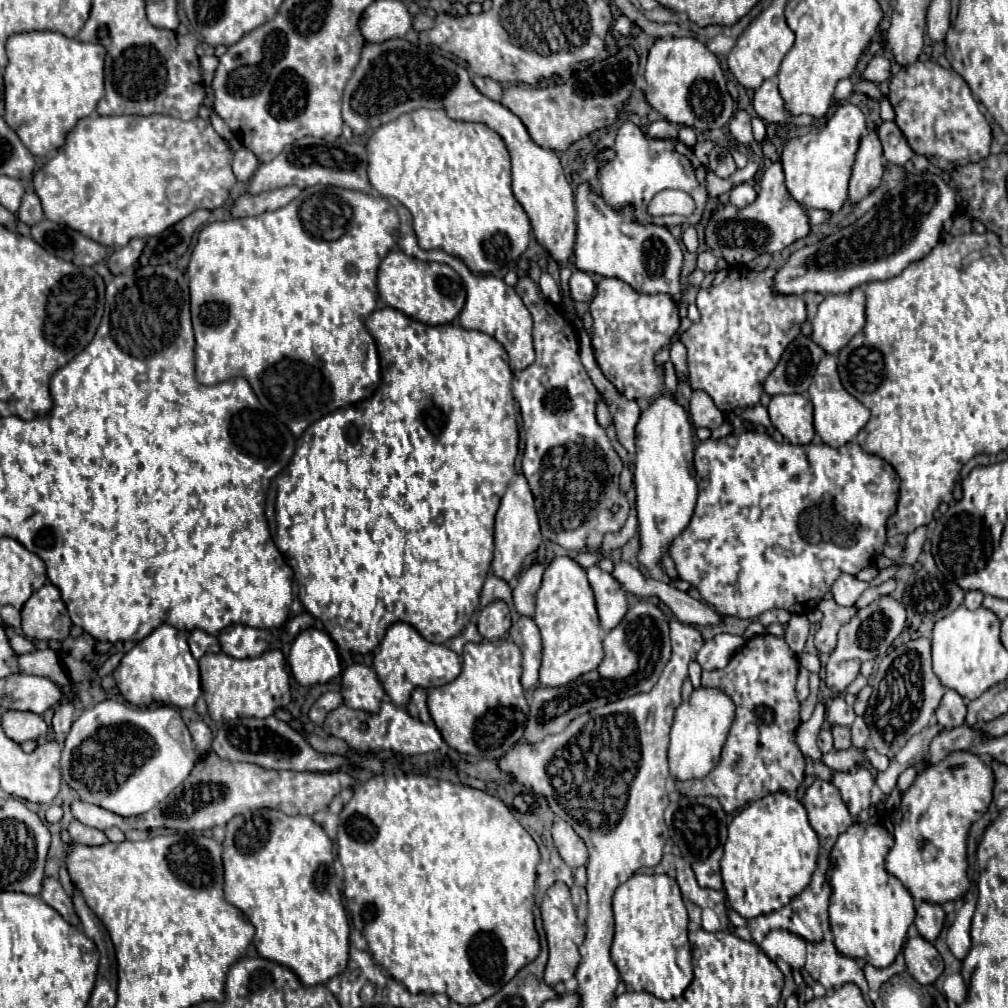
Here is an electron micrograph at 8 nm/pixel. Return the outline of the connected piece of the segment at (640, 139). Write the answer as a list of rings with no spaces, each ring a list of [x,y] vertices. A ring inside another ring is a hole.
[[[623,122],[623,126],[617,132],[617,156],[607,162],[601,168],[601,190],[599,194],[605,198],[605,202],[609,206],[623,206],[623,204],[635,204],[637,206],[637,220],[639,222],[655,222],[655,224],[663,224],[667,228],[675,226],[675,224],[691,224],[695,216],[701,216],[703,208],[705,208],[705,200],[707,200],[707,188],[705,188],[705,168],[703,164],[697,160],[697,156],[693,154],[693,150],[685,144],[681,144],[679,140],[655,140],[655,138],[647,138],[633,122]],[[665,188],[675,188],[675,190],[683,190],[687,192],[693,200],[695,200],[695,212],[691,216],[659,216],[659,218],[651,218],[647,214],[647,206],[651,202],[651,198],[665,190]]]

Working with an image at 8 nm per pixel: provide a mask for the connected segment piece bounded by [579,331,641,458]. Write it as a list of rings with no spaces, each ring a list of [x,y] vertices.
[[[586,331],[579,332],[579,354],[589,378],[593,380],[595,388],[605,396],[611,416],[613,416],[613,426],[619,438],[619,444],[629,452],[629,456],[635,456],[635,424],[639,422],[641,410],[637,406],[635,400],[627,400],[625,396],[621,396],[617,392],[617,388],[603,376],[603,372],[599,370],[595,356],[593,356],[593,348],[591,339]]]

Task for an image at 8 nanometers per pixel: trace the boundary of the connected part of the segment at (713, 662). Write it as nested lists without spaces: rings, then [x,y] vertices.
[[[717,634],[715,638],[707,640],[701,650],[697,652],[697,662],[701,664],[703,670],[719,670],[725,668],[729,658],[743,646],[743,638],[741,636],[733,636],[733,634]]]

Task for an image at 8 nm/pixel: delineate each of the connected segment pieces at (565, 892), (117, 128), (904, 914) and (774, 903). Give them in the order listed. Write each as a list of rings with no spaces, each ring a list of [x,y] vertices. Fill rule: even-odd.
[[[555,884],[547,890],[543,904],[541,904],[541,916],[543,916],[543,928],[549,942],[549,962],[545,968],[545,982],[549,986],[555,986],[557,982],[567,982],[573,978],[577,964],[579,964],[579,946],[585,938],[585,928],[579,924],[575,906],[571,904],[571,894],[565,884]]]
[[[167,114],[87,116],[67,134],[67,142],[59,154],[35,172],[33,186],[49,220],[65,224],[103,246],[121,248],[131,238],[161,234],[199,208],[215,210],[223,206],[237,182],[231,158],[233,150],[229,144],[203,118],[185,122]],[[175,182],[181,184],[177,190],[173,188]]]
[[[889,820],[879,824],[857,822],[849,826],[845,834],[835,842],[831,854],[831,870],[829,870],[829,884],[831,884],[831,898],[829,898],[828,916],[831,920],[833,942],[839,954],[855,960],[863,960],[865,964],[885,968],[893,964],[895,956],[901,952],[903,942],[907,938],[907,928],[915,920],[915,906],[911,894],[905,886],[885,870],[885,856],[893,848],[893,826]]]
[[[775,792],[751,802],[729,824],[721,860],[723,888],[731,908],[749,920],[789,904],[811,882],[811,874],[817,868],[817,856],[817,832],[809,826],[807,810],[797,798]]]

